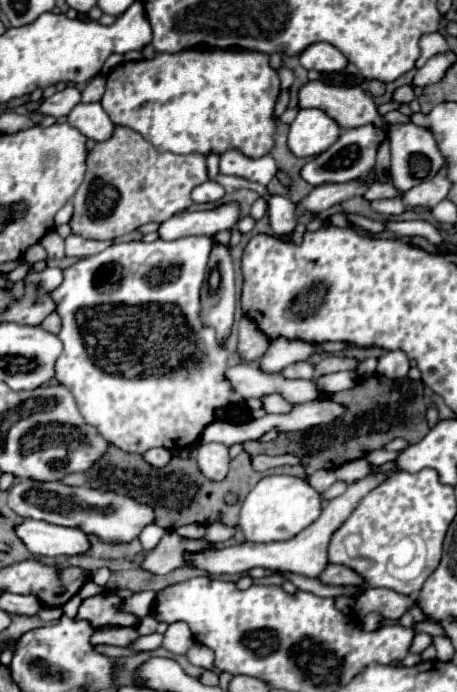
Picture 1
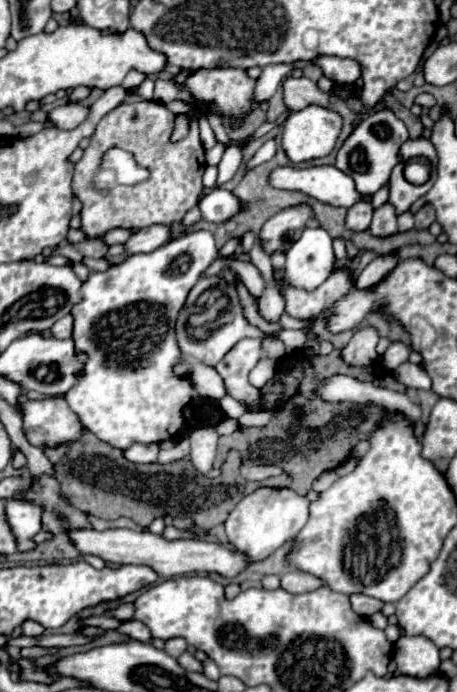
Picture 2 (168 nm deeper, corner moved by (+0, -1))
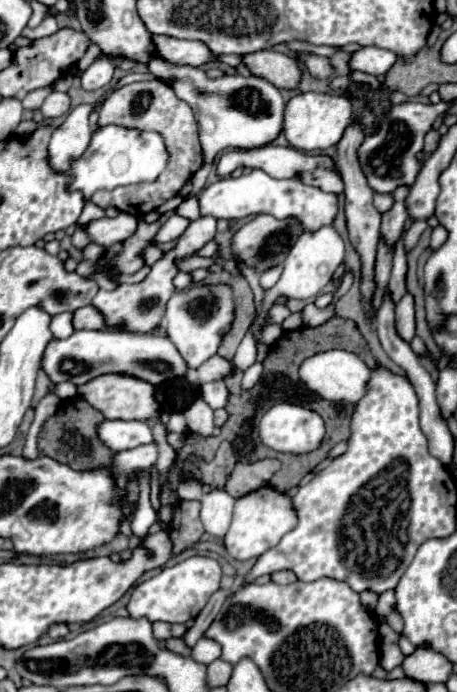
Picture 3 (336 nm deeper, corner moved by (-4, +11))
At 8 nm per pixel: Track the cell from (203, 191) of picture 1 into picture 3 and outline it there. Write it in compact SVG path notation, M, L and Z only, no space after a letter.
M251 170L245 172L237 178L221 178L209 188L205 188L199 196L199 212L201 216L215 216L215 218L225 218L225 220L241 220L247 216L257 216L257 214L271 214L277 220L287 220L293 218L299 222L299 228L303 232L315 232L323 226L331 226L337 218L339 210L339 200L337 194L327 194L315 186L307 186L301 182L299 176L287 178L287 180L277 180L271 178L263 170Z

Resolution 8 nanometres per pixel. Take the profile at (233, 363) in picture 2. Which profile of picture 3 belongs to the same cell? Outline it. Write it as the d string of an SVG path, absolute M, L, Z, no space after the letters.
M211 356L207 362L203 362L197 368L197 380L199 382L211 382L211 380L223 380L233 370L233 364L221 356Z

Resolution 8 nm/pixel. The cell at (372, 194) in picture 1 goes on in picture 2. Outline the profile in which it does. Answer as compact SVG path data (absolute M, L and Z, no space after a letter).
M315 166L307 170L277 168L271 174L271 184L283 190L299 190L315 200L345 208L351 208L361 200L371 200L369 196L357 192L353 180L335 166Z

